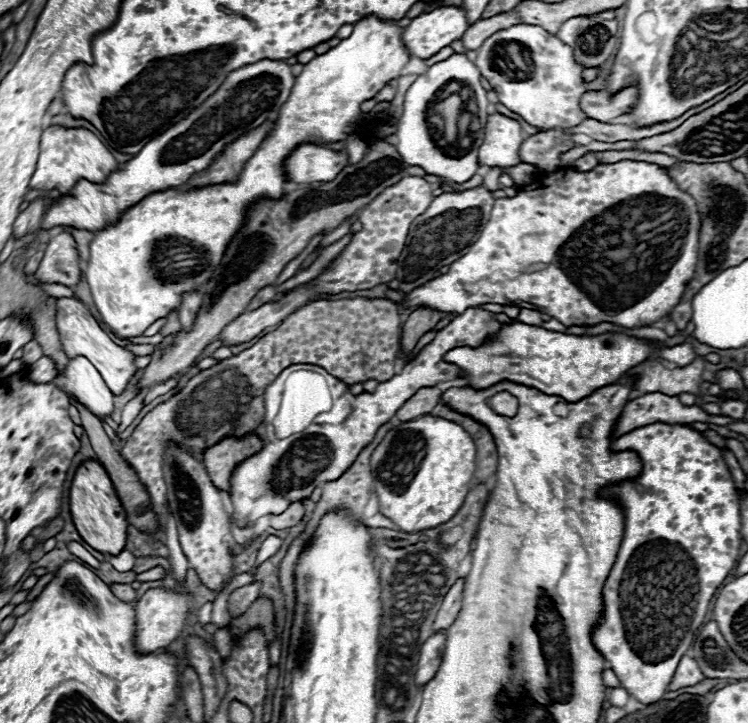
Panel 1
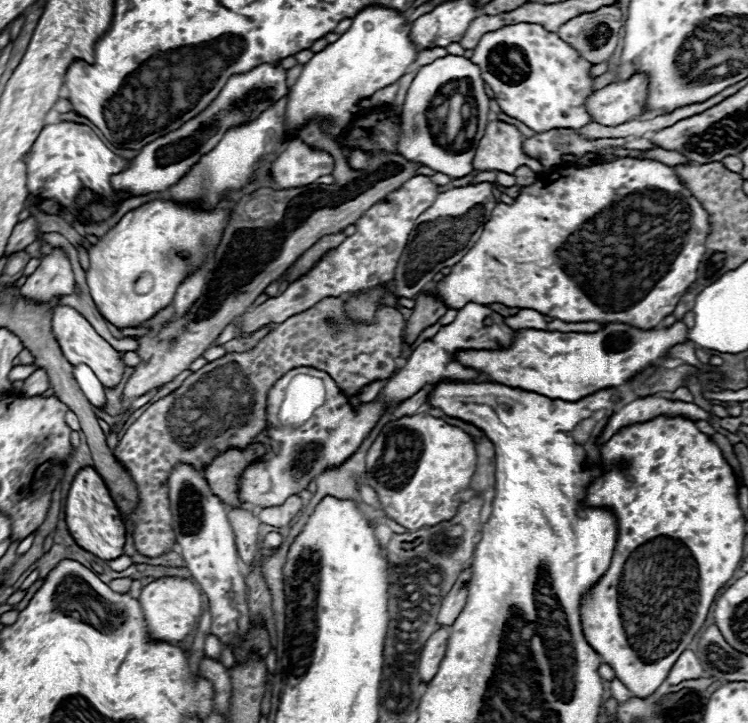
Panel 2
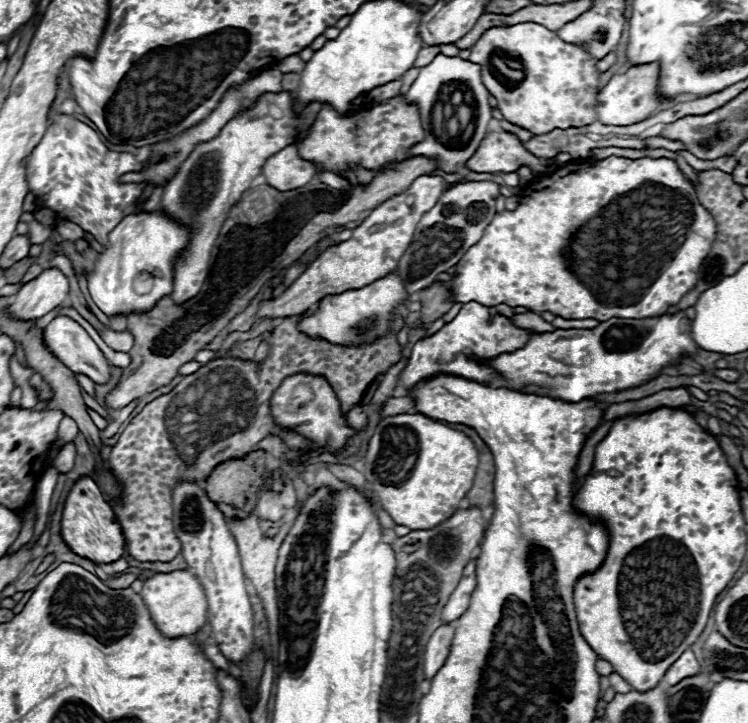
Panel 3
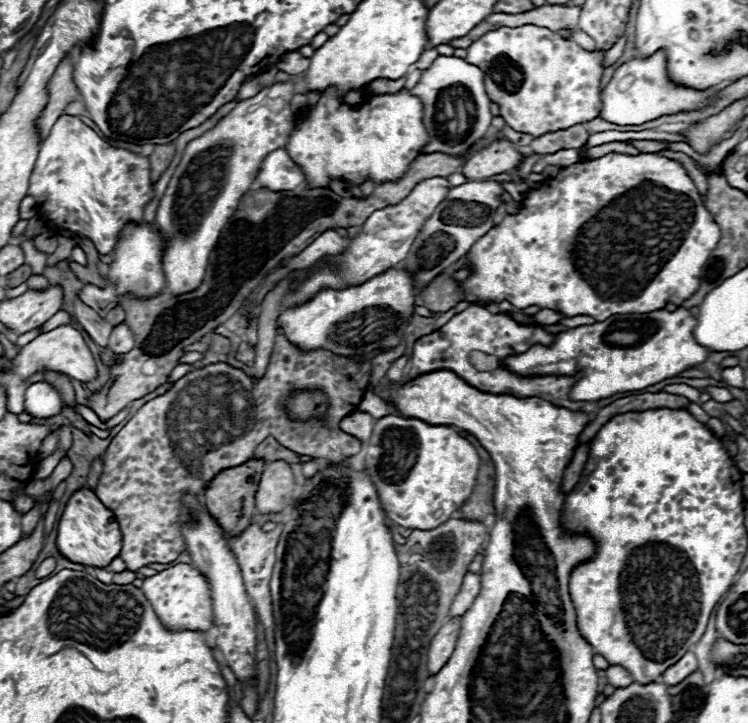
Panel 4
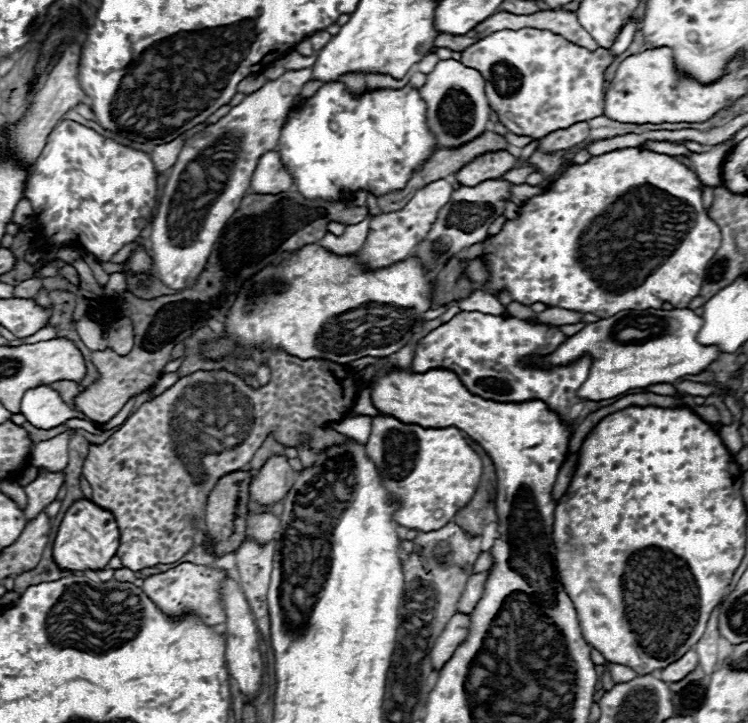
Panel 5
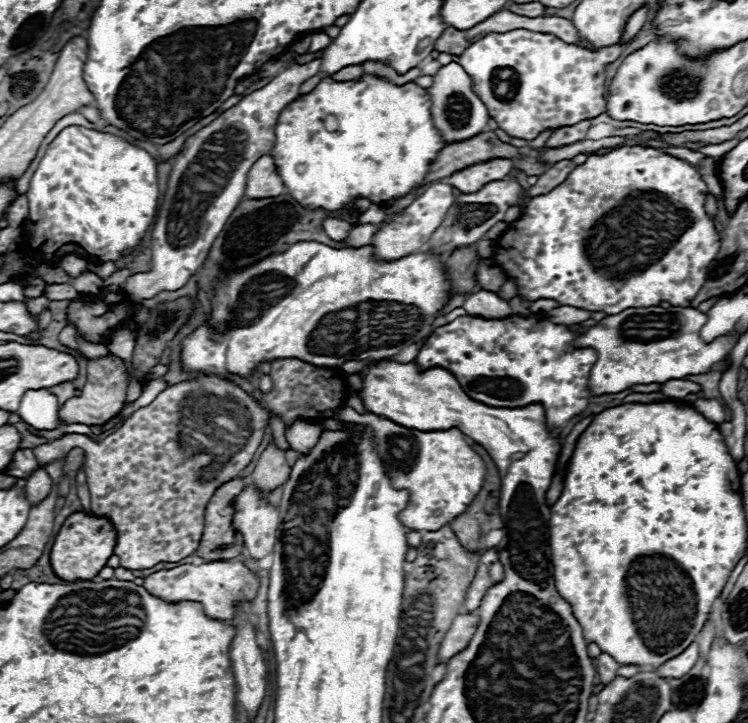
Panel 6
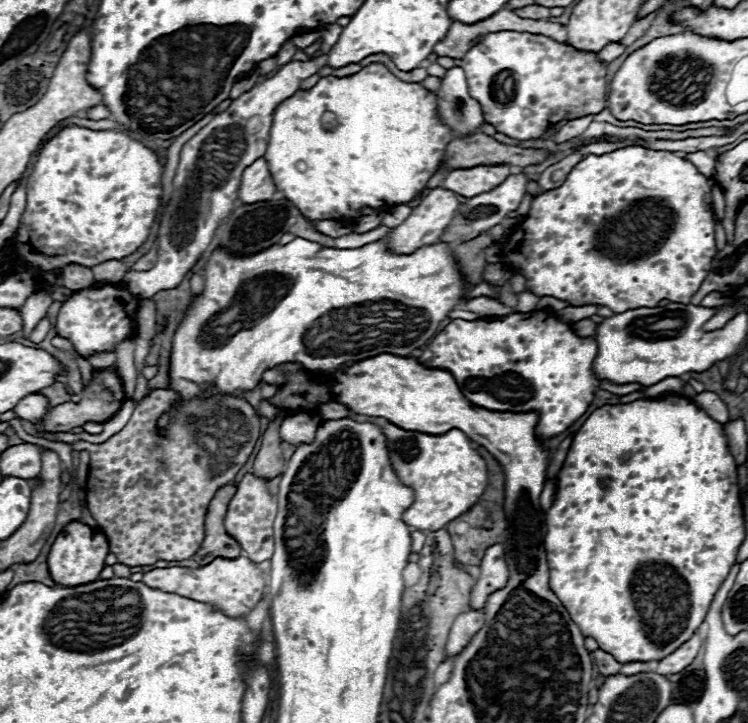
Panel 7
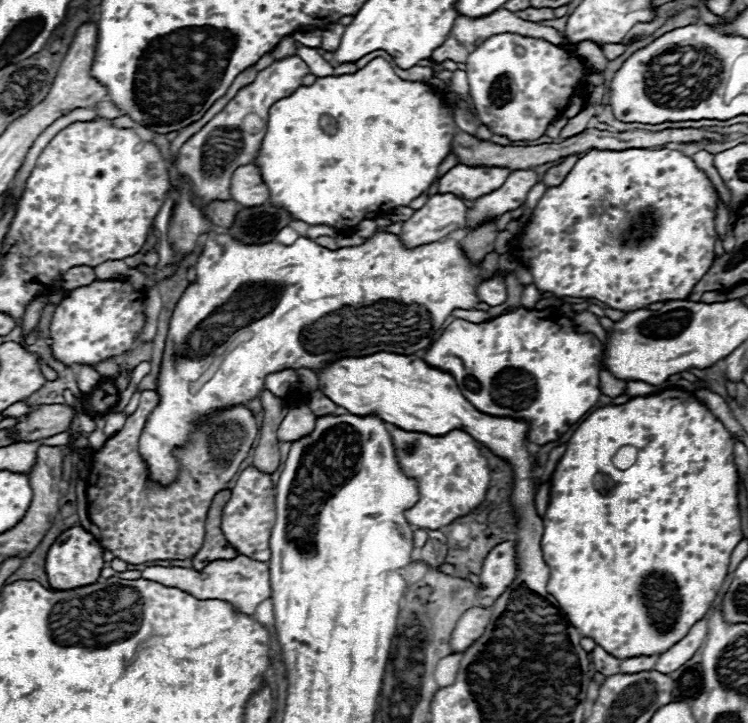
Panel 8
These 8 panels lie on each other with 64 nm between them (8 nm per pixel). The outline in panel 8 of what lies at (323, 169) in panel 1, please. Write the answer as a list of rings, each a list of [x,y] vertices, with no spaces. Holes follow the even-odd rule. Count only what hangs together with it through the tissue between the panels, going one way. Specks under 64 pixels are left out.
[[[254,164],[236,168],[230,180],[230,198],[244,208],[264,204],[268,200],[268,188],[260,178],[260,170]]]

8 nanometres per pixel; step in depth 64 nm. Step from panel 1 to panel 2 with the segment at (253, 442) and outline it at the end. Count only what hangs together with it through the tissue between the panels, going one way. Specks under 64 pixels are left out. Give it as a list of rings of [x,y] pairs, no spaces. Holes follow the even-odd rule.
[[[250,444],[246,450],[228,450],[212,460],[212,464],[206,468],[204,476],[210,484],[210,490],[214,496],[218,496],[224,504],[242,506],[238,484],[242,480],[242,472],[252,464],[258,462],[262,456],[268,454],[268,448],[262,444]]]

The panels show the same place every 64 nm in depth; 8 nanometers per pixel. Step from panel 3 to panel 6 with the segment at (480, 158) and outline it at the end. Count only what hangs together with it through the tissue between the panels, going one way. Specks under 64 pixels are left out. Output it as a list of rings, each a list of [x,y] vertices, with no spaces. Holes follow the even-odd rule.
[[[498,158],[458,170],[452,176],[448,176],[446,182],[460,192],[478,192],[478,188],[484,188],[488,182],[506,178],[510,170],[512,170],[512,160]]]

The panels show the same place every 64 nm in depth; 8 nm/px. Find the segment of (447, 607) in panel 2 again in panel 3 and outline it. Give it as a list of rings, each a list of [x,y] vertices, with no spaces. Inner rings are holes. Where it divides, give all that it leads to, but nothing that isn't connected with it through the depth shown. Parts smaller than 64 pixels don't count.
[[[474,574],[464,576],[464,578],[458,582],[456,590],[452,592],[452,596],[448,598],[448,602],[446,602],[446,606],[444,606],[444,612],[442,612],[442,618],[444,618],[446,622],[452,622],[452,620],[460,618],[460,616],[464,614],[464,610],[468,608],[470,596],[472,596],[474,590],[476,590],[476,576],[474,576]]]

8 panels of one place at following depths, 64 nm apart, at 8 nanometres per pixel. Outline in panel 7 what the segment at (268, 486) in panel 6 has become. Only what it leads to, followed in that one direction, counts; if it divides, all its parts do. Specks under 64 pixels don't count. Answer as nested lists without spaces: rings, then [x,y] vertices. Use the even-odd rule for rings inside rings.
[[[282,416],[274,418],[268,422],[268,428],[262,434],[262,444],[260,450],[254,458],[254,474],[260,478],[276,478],[284,472],[284,458],[282,458],[282,450],[280,450],[280,436],[278,436],[278,428],[280,428]]]

